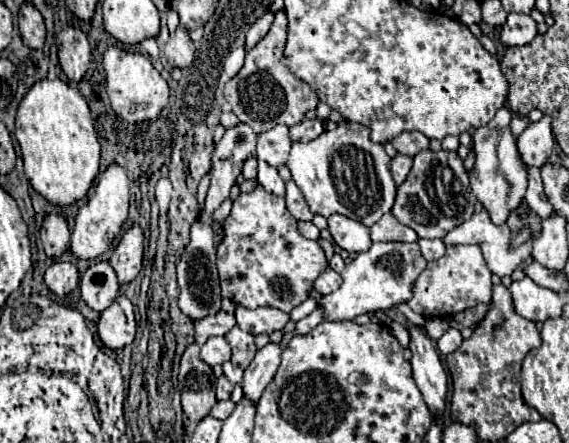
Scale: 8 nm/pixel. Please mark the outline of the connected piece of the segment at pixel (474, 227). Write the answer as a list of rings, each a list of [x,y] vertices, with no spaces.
[[[487,211],[475,213],[469,221],[451,229],[443,237],[443,243],[445,245],[457,245],[457,243],[479,245],[487,261],[487,267],[499,277],[511,275],[531,253],[531,241],[517,247],[515,251],[509,251],[509,227],[505,223],[493,225]]]

